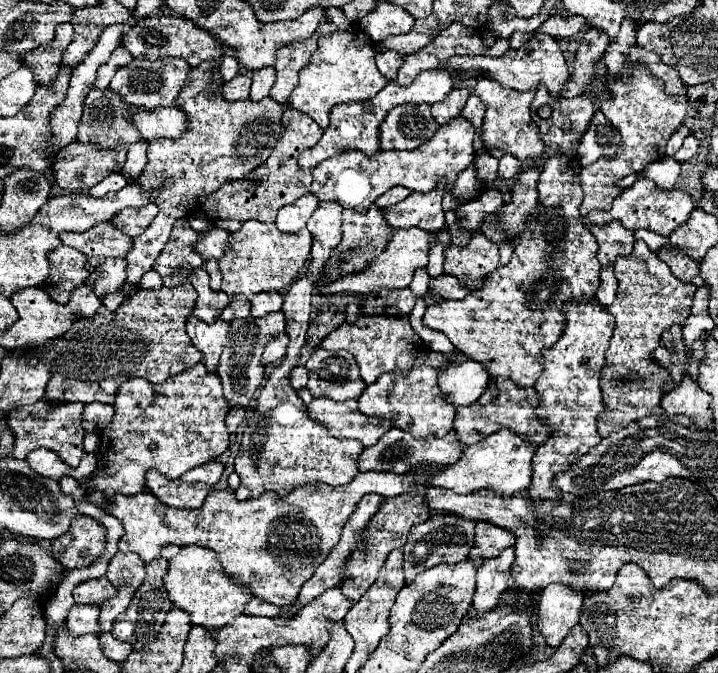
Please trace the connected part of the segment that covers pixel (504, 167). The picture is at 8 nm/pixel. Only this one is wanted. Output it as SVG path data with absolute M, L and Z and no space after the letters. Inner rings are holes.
M505 154L501 160L499 160L499 176L505 178L505 180L511 180L515 178L519 172L519 160L513 158L511 154Z

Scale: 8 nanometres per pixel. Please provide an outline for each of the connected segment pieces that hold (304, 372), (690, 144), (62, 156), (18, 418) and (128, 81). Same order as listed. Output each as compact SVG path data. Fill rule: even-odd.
M297 366L293 372L291 372L291 386L295 390L301 390L307 386L307 378L309 378L309 370L305 366Z
M687 136L685 142L683 142L683 146L675 152L673 158L675 158L677 162L685 162L685 160L693 158L693 156L697 154L697 150L699 150L699 140L697 140L695 136Z
M71 142L55 156L55 182L65 190L87 192L111 172L121 172L125 154L127 150L103 150L81 142Z
M41 400L35 406L23 406L9 414L9 428L15 435L13 458L25 459L29 452L38 447L49 448L59 454L69 466L77 466L83 456L83 428L81 428L81 414L83 402L47 402ZM41 414L41 416L37 416ZM37 416L37 418L33 418Z
M165 58L165 60L157 60L157 62L133 60L113 76L109 88L123 94L127 104L133 104L133 106L141 106L141 108L175 106L181 88L189 82L187 80L189 70L191 70L191 66L183 58Z

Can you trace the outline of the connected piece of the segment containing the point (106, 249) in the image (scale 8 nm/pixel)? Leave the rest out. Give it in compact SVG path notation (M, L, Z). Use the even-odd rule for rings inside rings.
M101 222L81 234L79 232L61 234L61 242L65 246L71 246L83 252L89 260L87 262L89 270L93 270L109 256L127 256L129 250L133 248L133 240L111 222Z

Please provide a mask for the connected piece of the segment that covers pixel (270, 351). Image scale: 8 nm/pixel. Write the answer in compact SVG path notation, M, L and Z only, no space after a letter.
M277 334L269 342L269 346L265 348L265 354L261 358L261 364L267 366L267 364L273 364L273 362L279 362L285 356L285 350L287 350L287 334Z

